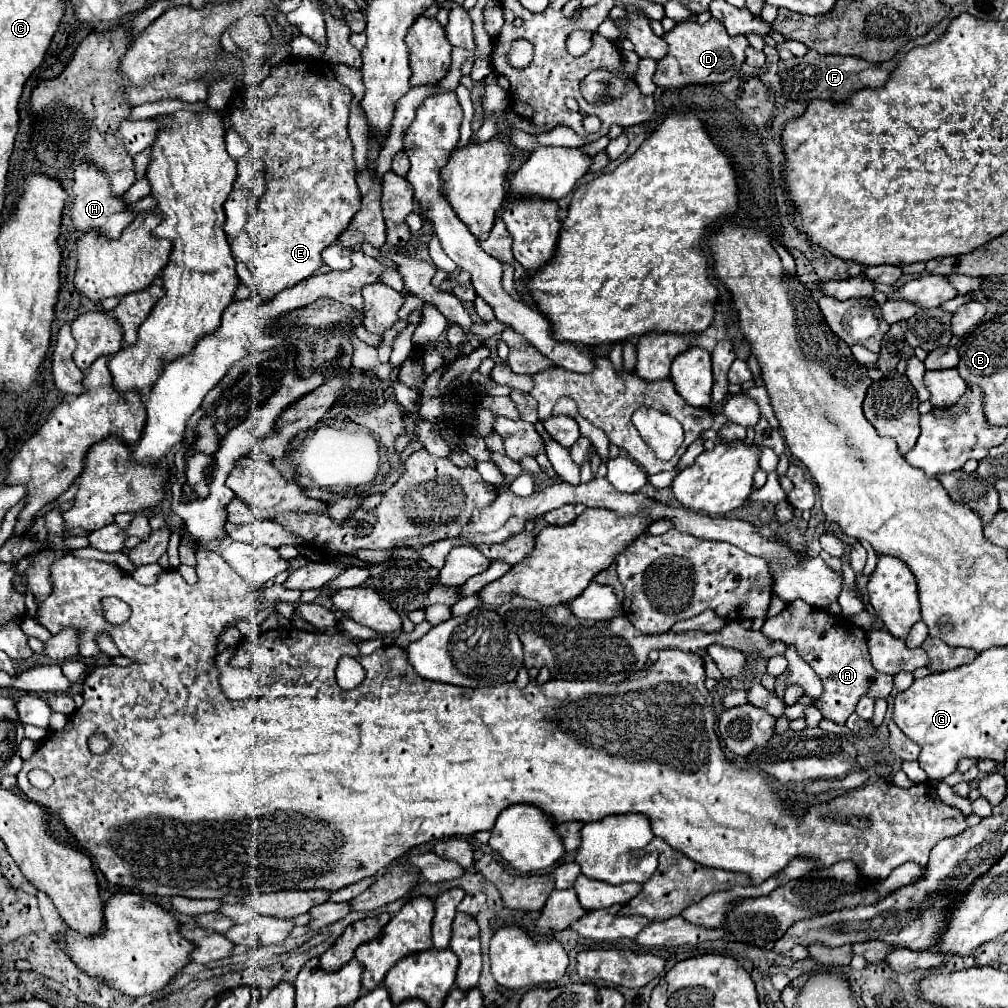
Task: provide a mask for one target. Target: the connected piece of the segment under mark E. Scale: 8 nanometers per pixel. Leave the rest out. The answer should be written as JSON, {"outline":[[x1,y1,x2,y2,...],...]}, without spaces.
{"outline":[[291,58,271,64,269,76,259,86,251,88,229,112,231,128,247,142,245,156,263,160,265,164,265,194,243,227,255,242,247,266,259,280,257,292,263,300,271,300,277,292,309,278,323,264,321,252,337,240,347,222,361,208,361,194,355,184,353,144,347,134,351,102,353,92,337,82,333,68,327,62,309,64]]}

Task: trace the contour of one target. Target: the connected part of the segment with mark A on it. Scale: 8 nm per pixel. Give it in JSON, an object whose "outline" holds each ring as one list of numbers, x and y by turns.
{"outline":[[795,600,785,606,785,610,773,618,767,618,763,624,763,634,769,640,783,640,793,644,801,658,817,672,823,680,823,694,815,702,823,718,833,720,835,724,845,724,853,714,861,696,887,698,893,688,893,676,880,673,871,666,871,656,867,652,867,634,843,614,835,616,825,608,811,608,803,600]]}

